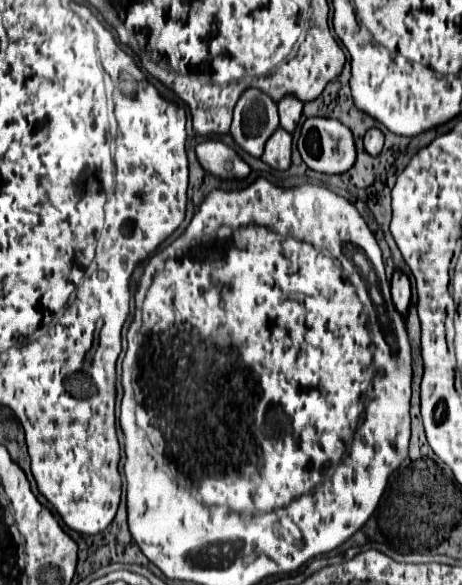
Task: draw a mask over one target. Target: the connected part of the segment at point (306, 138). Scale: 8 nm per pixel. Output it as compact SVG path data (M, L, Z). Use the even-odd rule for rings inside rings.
M310 117L304 121L300 139L298 139L298 151L304 159L304 163L318 173L328 173L328 175L340 175L352 169L356 163L356 145L354 145L354 135L352 131L342 125L336 119L324 119L324 117Z

